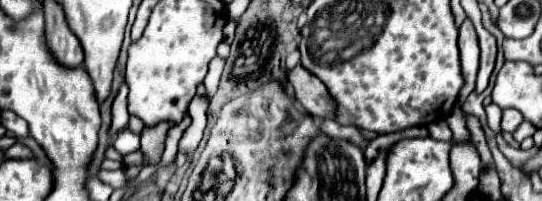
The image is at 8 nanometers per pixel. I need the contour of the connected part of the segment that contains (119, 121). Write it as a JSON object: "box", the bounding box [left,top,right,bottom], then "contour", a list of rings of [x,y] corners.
{"box":[109,84,129,136],"contour":[[[123,84],[115,102],[113,102],[113,124],[111,124],[111,130],[109,130],[109,136],[113,136],[117,130],[125,128],[127,122],[129,122],[129,112],[127,112],[127,86]]]}

